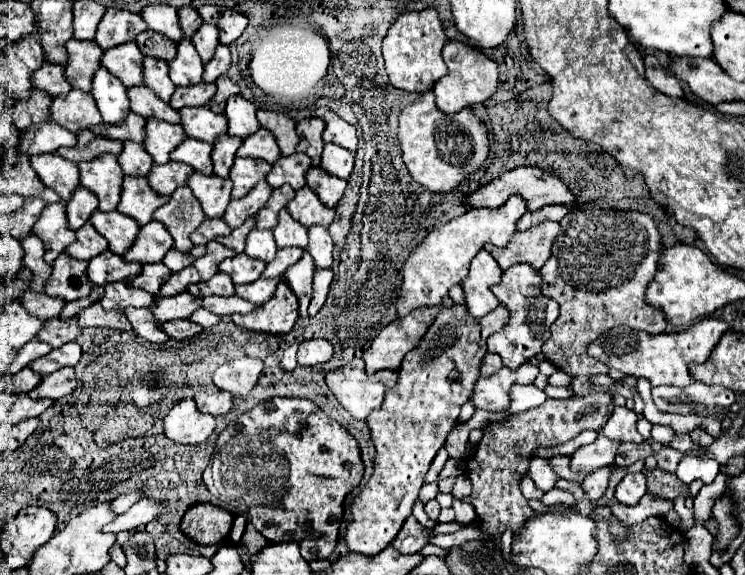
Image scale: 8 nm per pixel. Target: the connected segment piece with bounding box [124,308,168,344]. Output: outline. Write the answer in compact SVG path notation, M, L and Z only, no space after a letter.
M126 308L124 310L126 318L130 320L132 328L136 330L136 334L140 334L142 338L146 338L148 342L154 344L162 344L164 338L168 338L160 328L158 328L158 320L152 316L152 312L148 308Z

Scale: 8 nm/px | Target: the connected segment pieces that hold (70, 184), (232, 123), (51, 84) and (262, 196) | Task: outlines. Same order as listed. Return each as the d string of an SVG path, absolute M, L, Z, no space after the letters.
M42 154L30 158L32 168L40 176L40 180L52 188L62 200L68 200L74 188L80 184L78 166L72 160L62 158L60 154Z
M240 94L230 96L226 102L226 116L228 116L228 134L246 138L260 130L260 124L256 120L256 106L248 100L244 100Z
M44 60L44 64L32 74L32 84L42 92L48 92L52 98L72 90L72 86L64 78L64 66L52 64L48 60Z
M266 180L258 182L244 198L238 198L238 200L230 200L230 206L226 208L224 212L224 222L230 226L230 228L238 228L244 224L244 220L248 216L254 216L268 200L272 188L268 186Z

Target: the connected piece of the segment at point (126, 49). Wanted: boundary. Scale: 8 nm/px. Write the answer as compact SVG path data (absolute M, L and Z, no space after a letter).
M136 42L120 44L104 52L100 58L102 66L106 66L126 88L142 84L142 52Z

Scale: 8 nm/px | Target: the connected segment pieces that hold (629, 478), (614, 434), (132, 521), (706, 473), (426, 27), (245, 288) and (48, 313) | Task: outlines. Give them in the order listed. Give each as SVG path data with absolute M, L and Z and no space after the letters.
M642 472L626 474L624 480L616 486L616 498L628 506L638 504L644 494L646 494L646 476Z
M616 406L610 420L606 422L606 426L602 428L602 434L610 440L618 440L618 442L644 442L644 438L640 436L640 432L636 430L636 412L626 408L626 406Z
M140 498L134 506L130 506L128 512L116 516L110 524L106 524L106 528L102 528L102 532L112 532L112 534L118 534L122 530L136 530L138 526L158 518L162 512L162 504L160 502L154 502L154 500L148 500L148 498Z
M684 456L682 464L678 464L676 478L682 484L690 484L694 480L702 480L704 484L710 484L720 470L720 464L716 460L704 460L704 458L694 458L694 456Z
M426 8L420 12L400 14L384 38L384 66L390 84L406 92L422 94L432 90L432 86L448 72L442 60L444 44L446 44L446 36L436 10Z
M258 278L250 284L236 284L236 294L252 304L264 304L266 300L270 300L270 296L274 294L274 288L278 286L278 278L276 280L266 280L266 278Z
M26 290L20 298L22 306L24 306L24 300L26 300L26 310L32 314L32 316L38 316L40 320L50 320L50 318L56 318L58 312L62 310L62 298L52 298L48 294L38 294L38 292L32 292L32 290Z

